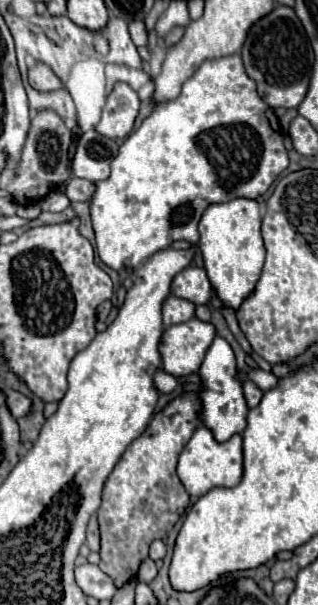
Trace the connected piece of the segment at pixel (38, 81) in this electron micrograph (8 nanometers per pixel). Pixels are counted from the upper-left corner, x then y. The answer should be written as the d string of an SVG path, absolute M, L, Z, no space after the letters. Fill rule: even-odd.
M37 61L31 69L29 69L29 83L33 89L37 91L55 91L61 89L61 79L53 73L53 69L41 61Z

